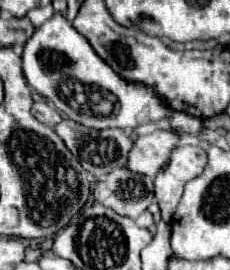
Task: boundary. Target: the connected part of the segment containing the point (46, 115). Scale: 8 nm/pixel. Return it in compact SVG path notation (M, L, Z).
M45 101L35 103L33 109L31 109L31 113L33 113L41 123L45 123L45 125L49 125L49 127L57 125L57 121L63 121L61 113L59 113L57 109L53 109L53 107L51 107L49 103L45 103Z

